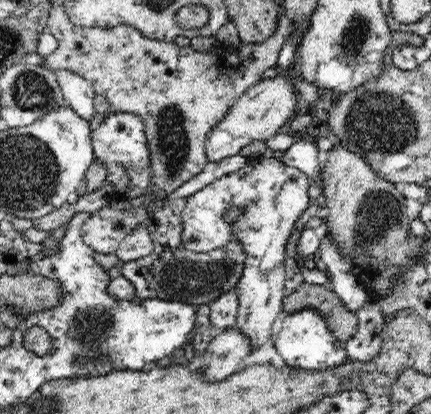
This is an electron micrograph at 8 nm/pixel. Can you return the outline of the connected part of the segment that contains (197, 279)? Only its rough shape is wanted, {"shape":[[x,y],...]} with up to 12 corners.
{"shape":[[172,214],[150,216],[153,249],[125,262],[135,301],[210,304],[236,288],[246,253],[239,240],[190,252]]}

